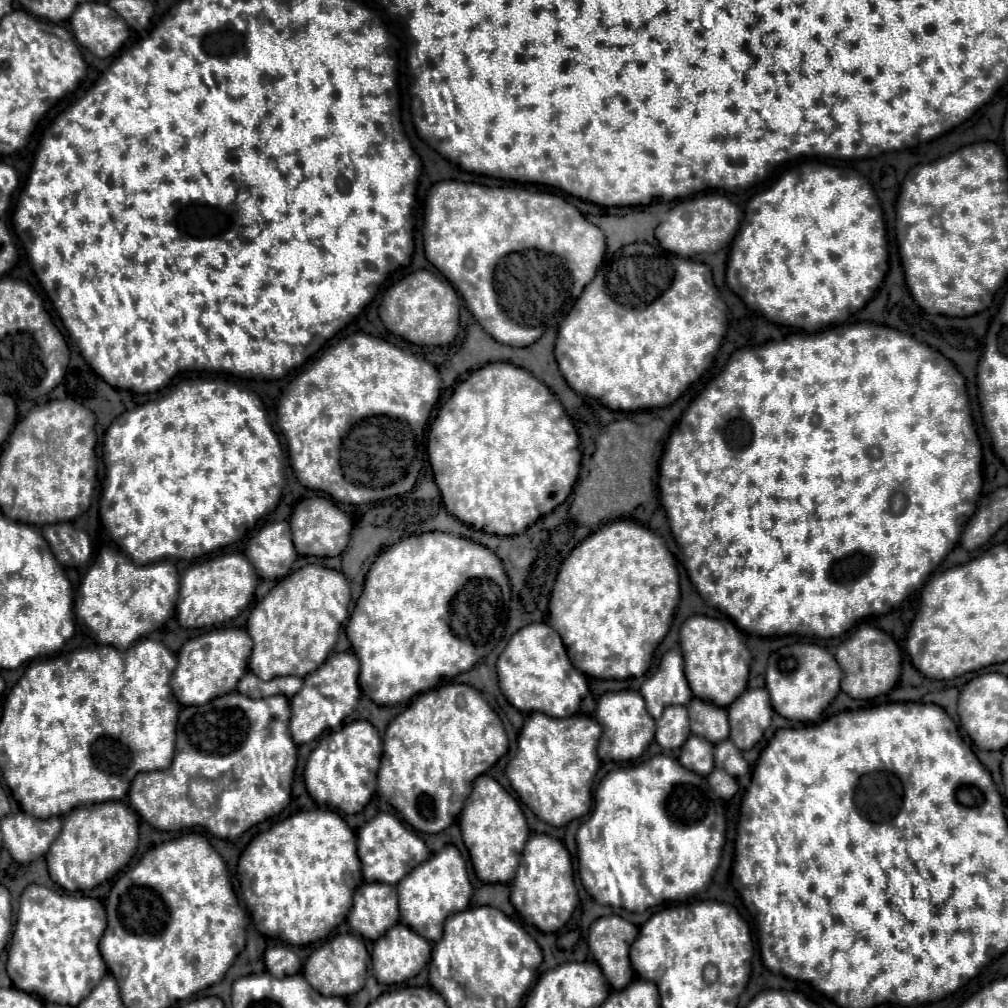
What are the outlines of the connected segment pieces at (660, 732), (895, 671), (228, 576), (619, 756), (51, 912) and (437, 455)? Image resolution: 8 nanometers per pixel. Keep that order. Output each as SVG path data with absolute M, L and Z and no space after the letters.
M684 705L666 707L662 717L656 721L656 741L664 749L678 749L690 735L688 713Z
M860 625L856 633L838 647L836 659L844 671L840 687L854 699L872 699L884 695L900 677L900 647L888 633L874 625Z
M242 553L220 555L204 563L196 563L182 575L180 599L176 605L178 623L186 629L212 627L228 619L234 619L242 609L248 607L256 589L256 571Z
M638 691L604 693L598 701L594 719L604 727L598 743L598 757L602 761L630 761L638 759L654 739L654 719L646 711L646 703Z
M28 885L20 897L16 927L8 947L8 975L16 989L26 991L40 1001L76 1007L108 973L108 967L98 951L98 941L106 929L106 911L98 899L84 895L60 895L42 885Z
M488 363L472 371L440 407L428 431L428 459L442 501L454 517L486 533L516 535L568 499L582 453L570 417L542 381L512 363Z

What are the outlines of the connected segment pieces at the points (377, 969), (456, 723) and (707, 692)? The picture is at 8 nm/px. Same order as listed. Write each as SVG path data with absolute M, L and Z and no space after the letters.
M398 923L390 931L386 931L378 941L374 941L374 951L372 951L374 975L376 975L378 983L382 983L382 985L402 983L420 973L420 969L430 961L430 953L432 953L432 947L422 935L418 935L408 925Z
M442 685L416 695L384 733L378 793L422 833L440 833L460 815L472 783L508 751L500 717L470 685Z
M692 615L680 627L680 647L684 655L684 673L694 697L706 699L706 703L714 703L716 707L728 707L746 689L752 655L742 643L734 623Z

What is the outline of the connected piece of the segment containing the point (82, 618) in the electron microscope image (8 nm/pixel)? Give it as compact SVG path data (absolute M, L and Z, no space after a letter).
M102 547L80 585L74 605L75 619L80 629L94 637L100 645L112 645L124 651L142 635L160 629L174 613L176 599L178 599L178 571L172 563L158 561L150 565L134 565L128 555L112 547Z

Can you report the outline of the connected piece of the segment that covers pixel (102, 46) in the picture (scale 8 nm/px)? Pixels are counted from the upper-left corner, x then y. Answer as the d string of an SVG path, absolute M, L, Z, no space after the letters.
M80 3L70 17L76 41L96 57L110 57L128 39L126 21L104 3Z

